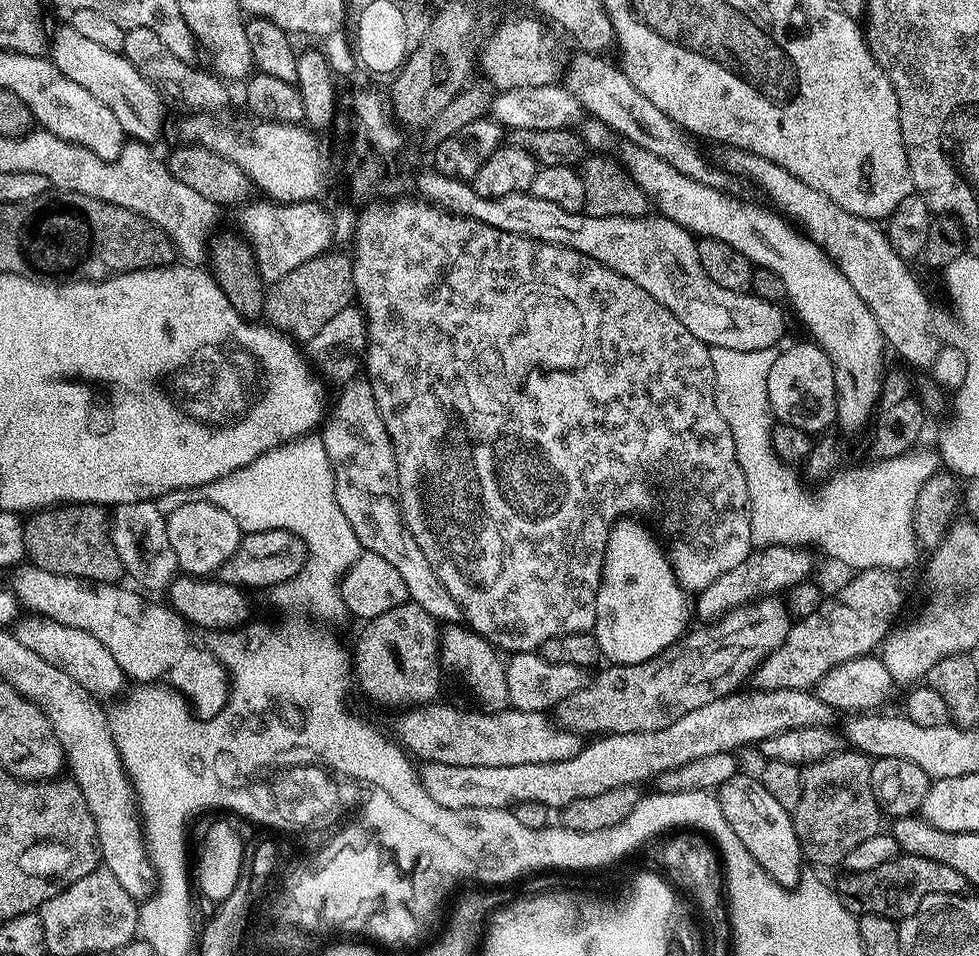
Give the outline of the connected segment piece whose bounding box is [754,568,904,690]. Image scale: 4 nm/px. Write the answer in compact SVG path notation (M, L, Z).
M866 568L853 576L856 577L842 585L836 596L829 595L816 613L793 623L786 642L761 661L756 670L754 684L757 689L815 689L834 666L875 653L883 645L904 604L904 592L896 577L899 575L891 568Z

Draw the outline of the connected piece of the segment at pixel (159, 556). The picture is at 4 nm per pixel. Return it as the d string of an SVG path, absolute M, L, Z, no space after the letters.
M143 500L115 505L110 516L110 527L114 550L118 550L125 573L133 576L141 584L141 589L149 588L152 592L163 593L176 579L178 569L170 538L166 538L166 516L160 511L159 503Z

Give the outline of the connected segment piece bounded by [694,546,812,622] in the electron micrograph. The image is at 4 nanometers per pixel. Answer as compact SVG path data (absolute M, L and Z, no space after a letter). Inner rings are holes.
M764 548L753 551L752 555L734 570L727 572L718 582L706 586L706 590L698 593L694 600L694 612L701 616L701 621L711 622L720 619L732 608L741 604L750 604L773 594L784 594L809 579L808 571L812 568L812 560L805 551L794 548Z

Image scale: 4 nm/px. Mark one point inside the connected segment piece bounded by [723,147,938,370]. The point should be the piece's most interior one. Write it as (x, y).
(860, 248)

